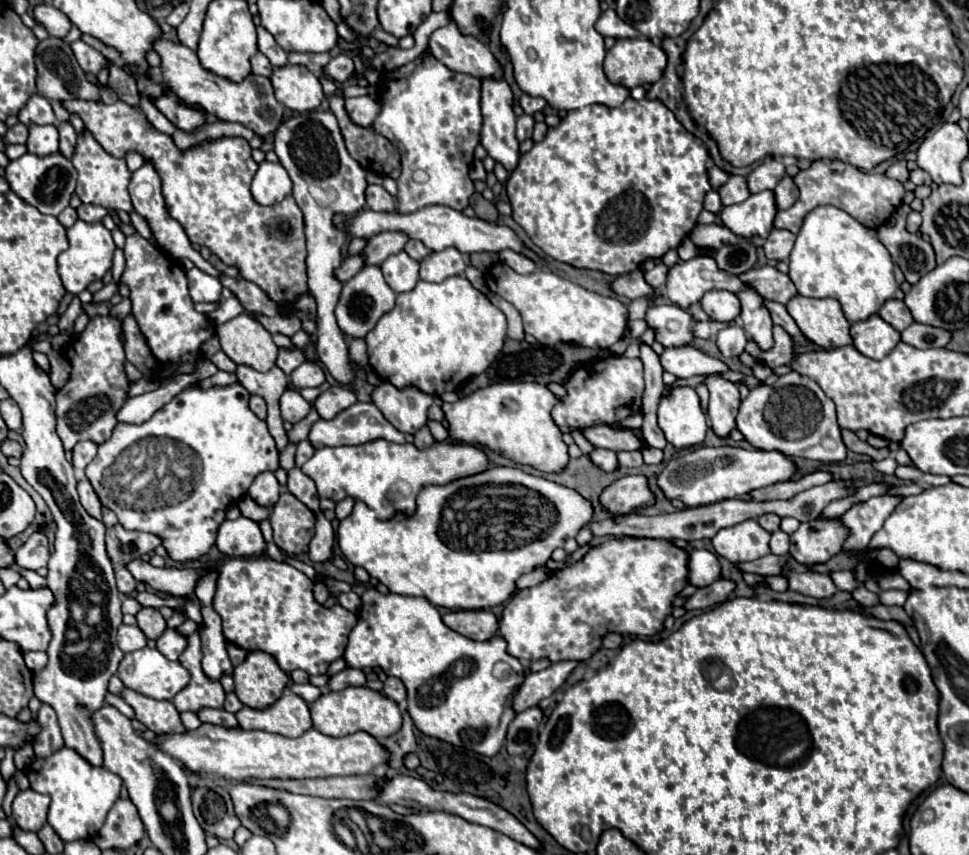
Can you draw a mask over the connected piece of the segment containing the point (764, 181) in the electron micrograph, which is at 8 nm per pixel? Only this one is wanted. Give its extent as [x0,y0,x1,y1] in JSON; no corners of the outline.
[747,157,785,193]

